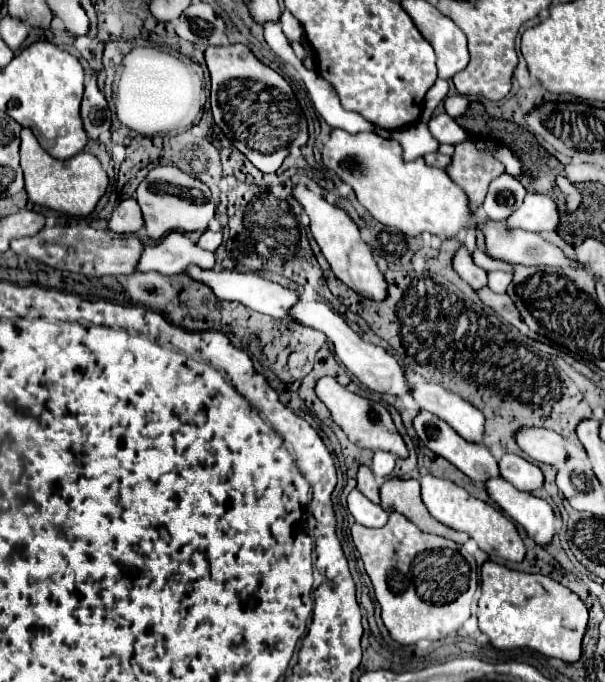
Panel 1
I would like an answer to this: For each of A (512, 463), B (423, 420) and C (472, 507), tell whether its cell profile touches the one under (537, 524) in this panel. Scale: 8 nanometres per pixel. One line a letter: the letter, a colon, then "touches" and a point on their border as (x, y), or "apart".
A: touches (514, 485)
B: touches (490, 477)
C: touches (510, 519)

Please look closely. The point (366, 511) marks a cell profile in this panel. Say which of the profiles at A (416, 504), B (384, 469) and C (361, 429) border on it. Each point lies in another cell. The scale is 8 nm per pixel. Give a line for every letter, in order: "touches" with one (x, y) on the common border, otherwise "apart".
A: touches (384, 509)
B: apart
C: apart

